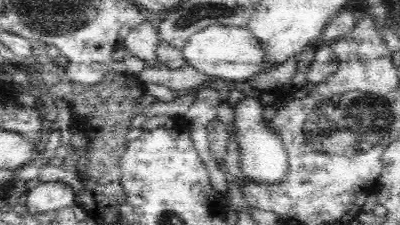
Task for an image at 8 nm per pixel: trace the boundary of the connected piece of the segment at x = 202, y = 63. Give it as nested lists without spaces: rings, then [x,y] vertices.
[[[212,25],[192,37],[181,50],[183,58],[204,75],[224,81],[245,81],[268,68],[268,53],[247,26]]]

